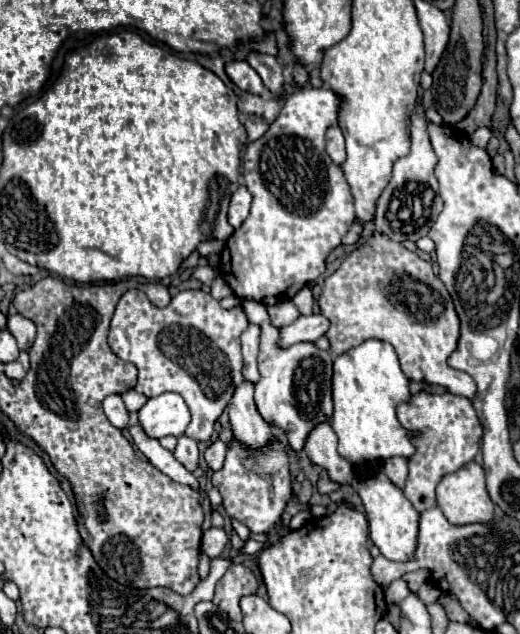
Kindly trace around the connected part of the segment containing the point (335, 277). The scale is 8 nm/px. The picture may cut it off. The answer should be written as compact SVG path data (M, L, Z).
M378 232L366 238L364 244L356 248L342 262L342 266L324 280L318 304L320 304L320 314L330 320L326 338L330 340L330 352L334 356L340 356L356 348L358 344L370 338L376 338L394 346L400 358L402 372L406 374L408 380L442 386L450 394L458 394L468 400L472 400L472 396L476 394L476 382L472 380L472 376L468 376L466 372L448 368L448 362L446 362L448 356L452 354L452 348L456 348L456 336L460 336L460 320L456 316L452 298L444 288L442 280L432 272L432 264L418 258L400 242L394 242L388 236Z

